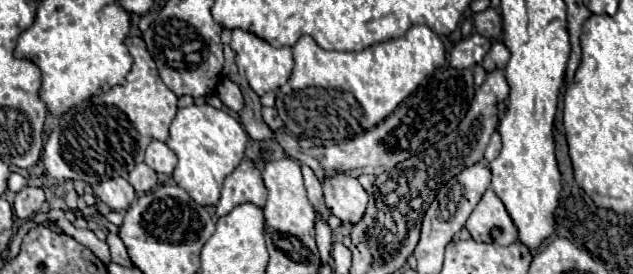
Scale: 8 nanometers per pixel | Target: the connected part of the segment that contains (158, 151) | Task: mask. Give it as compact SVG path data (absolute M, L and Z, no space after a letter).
M153 140L145 152L145 164L149 164L155 172L169 176L177 164L177 156L173 156L173 150L165 142Z

